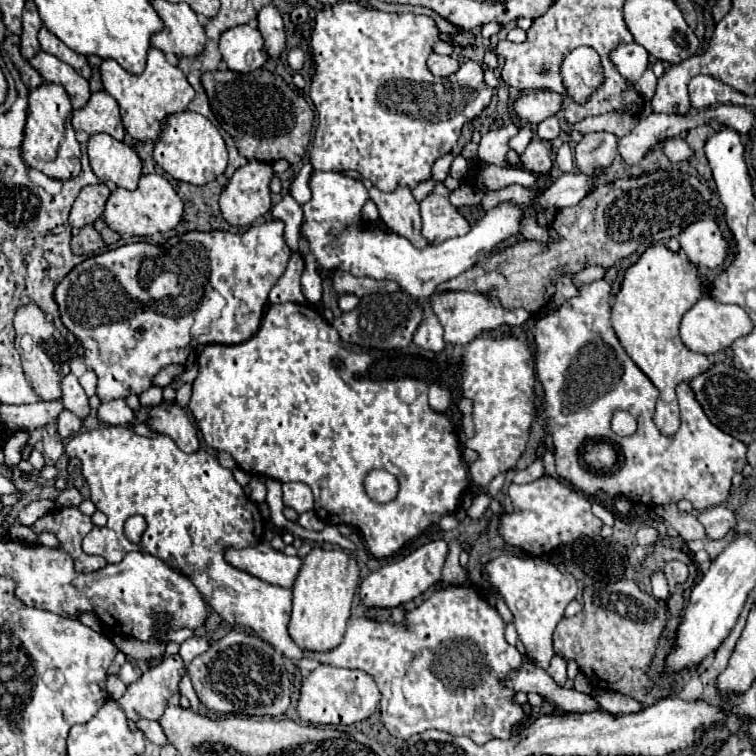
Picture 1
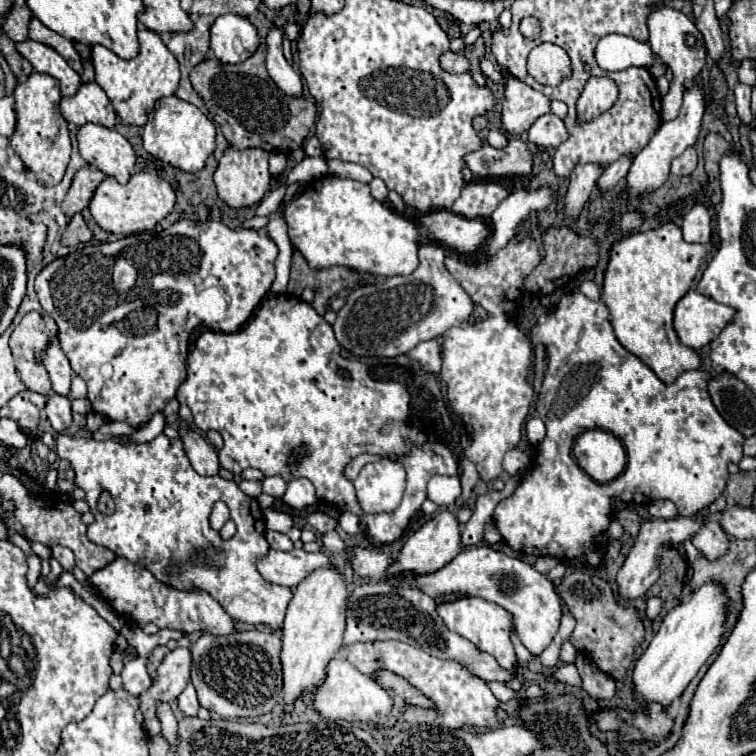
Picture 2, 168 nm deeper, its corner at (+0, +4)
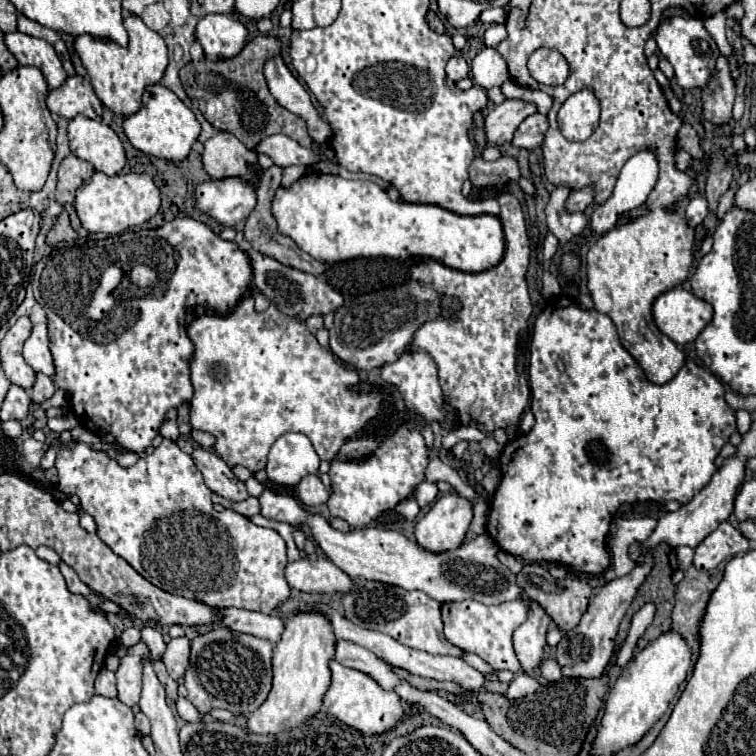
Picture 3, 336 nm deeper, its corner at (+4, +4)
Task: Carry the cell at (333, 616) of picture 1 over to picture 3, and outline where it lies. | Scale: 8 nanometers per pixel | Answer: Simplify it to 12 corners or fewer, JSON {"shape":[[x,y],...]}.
{"shape":[[317,611],[287,619],[273,687],[247,731],[275,735],[319,713],[335,655]]}

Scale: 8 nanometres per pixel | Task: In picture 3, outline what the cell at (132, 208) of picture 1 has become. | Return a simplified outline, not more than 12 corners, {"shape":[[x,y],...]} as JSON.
{"shape":[[93,173],[75,211],[89,233],[119,235],[161,205],[145,173]]}

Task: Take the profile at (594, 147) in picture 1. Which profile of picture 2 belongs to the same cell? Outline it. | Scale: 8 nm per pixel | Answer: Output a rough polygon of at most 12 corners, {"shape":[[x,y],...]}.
{"shape":[[577,163],[569,175],[565,213],[577,217],[607,169]]}

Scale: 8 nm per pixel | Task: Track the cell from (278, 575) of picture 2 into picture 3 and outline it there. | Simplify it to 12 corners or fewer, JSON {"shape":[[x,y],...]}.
{"shape":[[299,559],[285,569],[305,593],[349,593],[353,579],[329,559]]}

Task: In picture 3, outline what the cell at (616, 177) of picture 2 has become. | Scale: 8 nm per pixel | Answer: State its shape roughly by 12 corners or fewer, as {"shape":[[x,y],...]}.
{"shape":[[573,191],[565,201],[567,213],[585,211],[593,203],[593,191]]}

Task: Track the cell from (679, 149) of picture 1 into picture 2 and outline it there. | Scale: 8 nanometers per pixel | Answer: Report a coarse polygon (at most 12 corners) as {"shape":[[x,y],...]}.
{"shape":[[689,147],[671,162],[670,173],[688,176],[698,163]]}

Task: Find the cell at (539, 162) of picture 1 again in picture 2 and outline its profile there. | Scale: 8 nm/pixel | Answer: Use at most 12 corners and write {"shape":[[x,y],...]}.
{"shape":[[521,139],[505,149],[483,143],[465,155],[475,177],[531,175],[533,153]]}

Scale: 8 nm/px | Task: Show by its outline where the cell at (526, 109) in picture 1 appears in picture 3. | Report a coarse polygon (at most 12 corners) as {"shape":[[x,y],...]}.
{"shape":[[505,99],[485,117],[485,139],[503,145],[519,123],[533,115],[533,103]]}

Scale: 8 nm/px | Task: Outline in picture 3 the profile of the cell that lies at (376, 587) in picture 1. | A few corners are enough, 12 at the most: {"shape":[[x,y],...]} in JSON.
{"shape":[[447,493],[419,519],[415,539],[433,553],[465,539],[473,503]]}

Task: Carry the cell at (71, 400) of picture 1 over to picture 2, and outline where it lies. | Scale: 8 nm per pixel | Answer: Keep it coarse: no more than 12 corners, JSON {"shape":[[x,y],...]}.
{"shape":[[57,339],[45,353],[53,391],[69,397],[73,369]]}

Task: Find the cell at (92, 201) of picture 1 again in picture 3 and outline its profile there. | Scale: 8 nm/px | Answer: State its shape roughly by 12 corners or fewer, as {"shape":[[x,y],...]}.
{"shape":[[73,153],[57,171],[57,201],[75,201],[75,191],[95,173]]}

